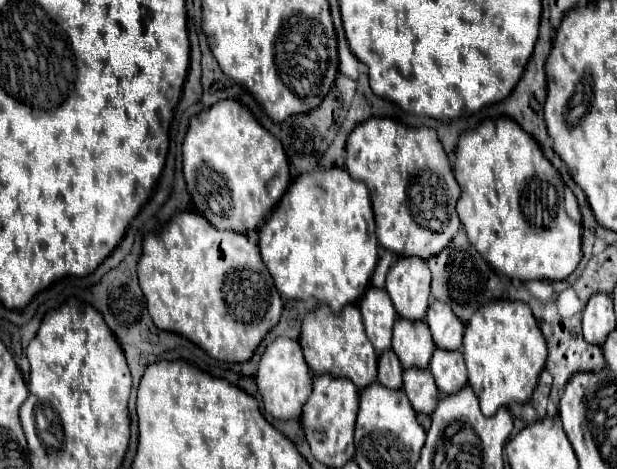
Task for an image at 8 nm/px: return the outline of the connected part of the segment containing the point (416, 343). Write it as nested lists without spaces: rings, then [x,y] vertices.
[[[397,319],[393,327],[393,351],[397,353],[403,369],[427,369],[433,347],[435,343],[429,335],[429,327],[425,321]]]

